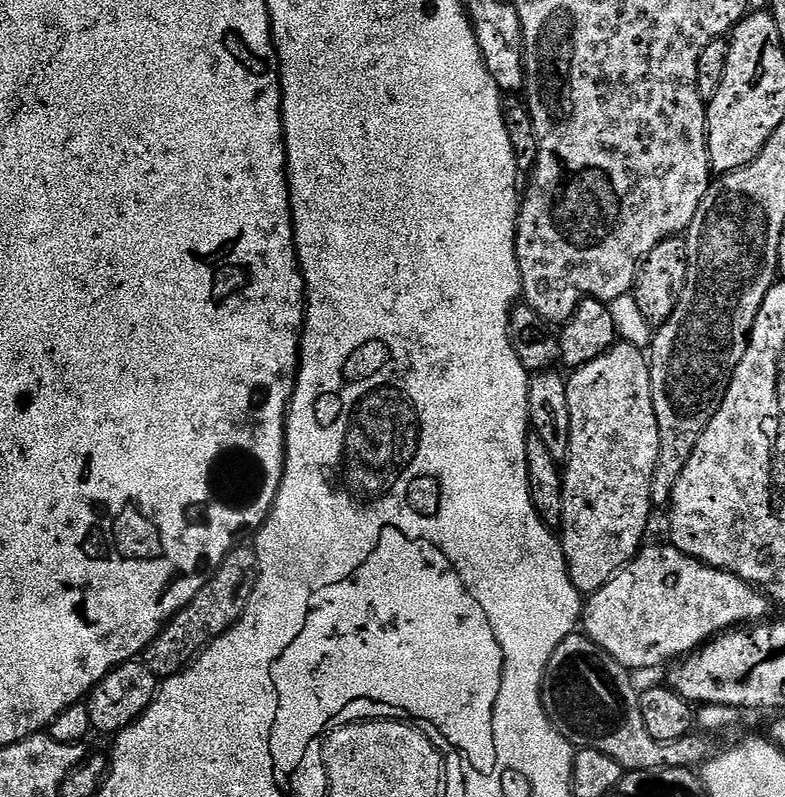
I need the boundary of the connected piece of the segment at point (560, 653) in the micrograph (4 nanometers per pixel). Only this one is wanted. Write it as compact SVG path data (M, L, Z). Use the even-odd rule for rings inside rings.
M583 634L566 637L554 650L540 687L540 697L548 721L577 749L589 748L602 750L602 754L610 754L610 758L614 758L614 762L618 762L618 766L622 766L625 773L655 772L657 768L695 769L703 765L709 759L710 751L708 752L707 742L699 734L687 736L678 742L658 742L650 738L650 733L642 722L640 692L632 685L628 676L631 676L629 669L623 668L617 660L610 658L610 654L606 654L606 650L602 650L590 637Z

